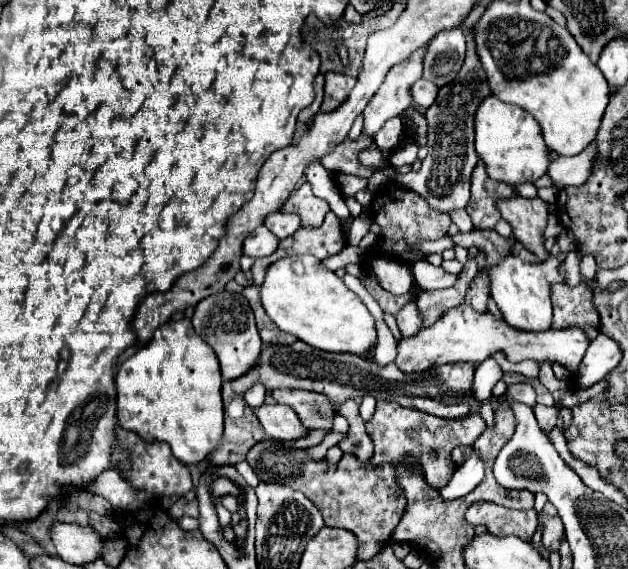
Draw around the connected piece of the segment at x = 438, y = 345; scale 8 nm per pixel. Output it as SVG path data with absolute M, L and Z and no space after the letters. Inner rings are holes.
M460 304L452 310L448 310L434 326L422 328L412 338L402 338L396 344L398 356L394 364L404 374L424 372L432 366L450 364L450 362L482 362L490 358L492 352L502 350L510 362L522 362L526 358L532 358L536 362L552 360L562 366L566 366L570 372L576 370L580 360L586 354L586 348L590 346L588 338L584 338L584 330L580 328L564 328L564 330L548 330L548 332L522 332L508 326L504 320L494 318L490 312L480 314L474 312L468 304Z

